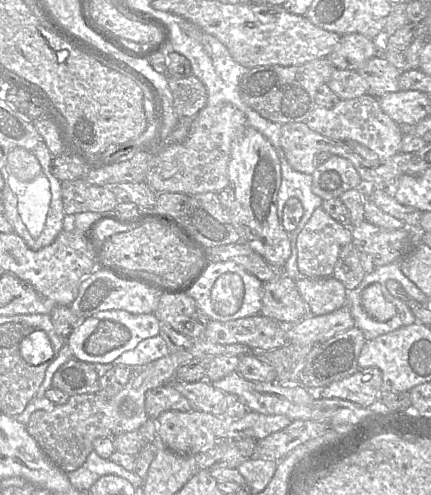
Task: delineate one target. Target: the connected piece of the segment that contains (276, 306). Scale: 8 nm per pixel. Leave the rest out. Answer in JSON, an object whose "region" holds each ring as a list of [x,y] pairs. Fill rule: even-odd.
{"region":[[[281,275],[273,281],[263,283],[261,315],[292,326],[308,313],[308,305],[302,299],[293,279]]]}

